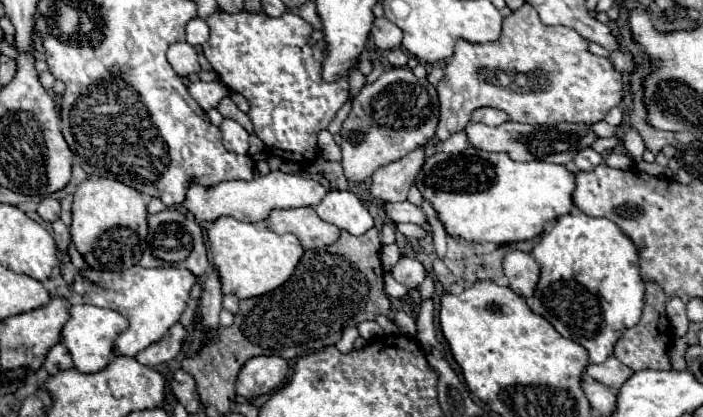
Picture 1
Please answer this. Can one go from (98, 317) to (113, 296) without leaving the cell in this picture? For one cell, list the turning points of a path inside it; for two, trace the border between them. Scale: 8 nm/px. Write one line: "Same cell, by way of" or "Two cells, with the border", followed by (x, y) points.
Two cells, with the border (83, 302), (84, 304), (112, 309), (117, 311), (117, 313), (121, 313), (123, 317), (129, 320), (129, 328), (123, 331), (115, 341), (117, 353)

